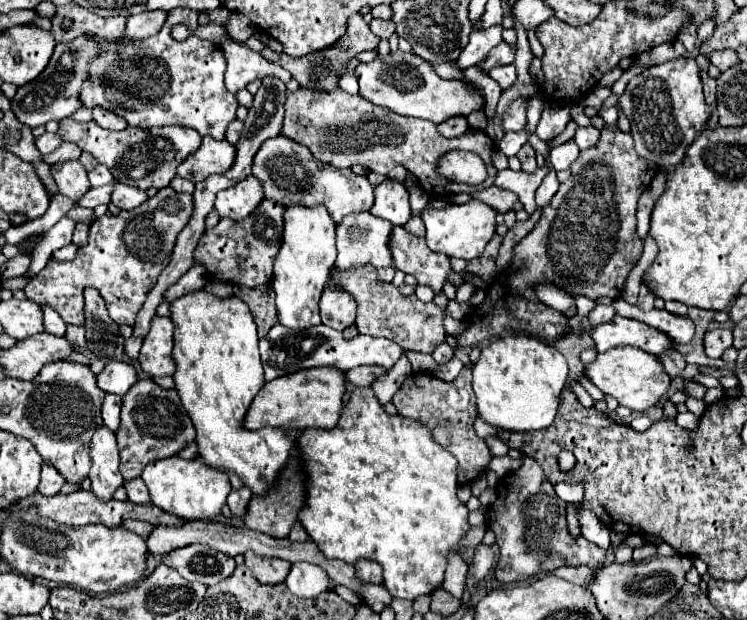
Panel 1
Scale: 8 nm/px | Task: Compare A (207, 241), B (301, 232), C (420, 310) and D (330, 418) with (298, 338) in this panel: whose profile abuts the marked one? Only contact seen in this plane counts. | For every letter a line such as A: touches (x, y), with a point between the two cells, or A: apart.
A: apart
B: touches (297, 328)
C: touches (383, 336)
D: touches (308, 368)

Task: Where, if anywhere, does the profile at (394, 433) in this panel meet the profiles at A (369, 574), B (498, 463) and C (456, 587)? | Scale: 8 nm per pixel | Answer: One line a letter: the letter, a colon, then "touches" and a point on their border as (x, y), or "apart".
A: touches (373, 561)
B: apart
C: touches (446, 567)

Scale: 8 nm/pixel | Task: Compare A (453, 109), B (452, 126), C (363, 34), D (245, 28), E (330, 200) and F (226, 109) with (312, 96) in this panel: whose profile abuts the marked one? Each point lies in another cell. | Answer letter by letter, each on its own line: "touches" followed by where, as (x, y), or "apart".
A: touches (394, 111)
B: touches (448, 137)
C: touches (319, 89)
D: apart
E: touches (312, 153)
F: apart

